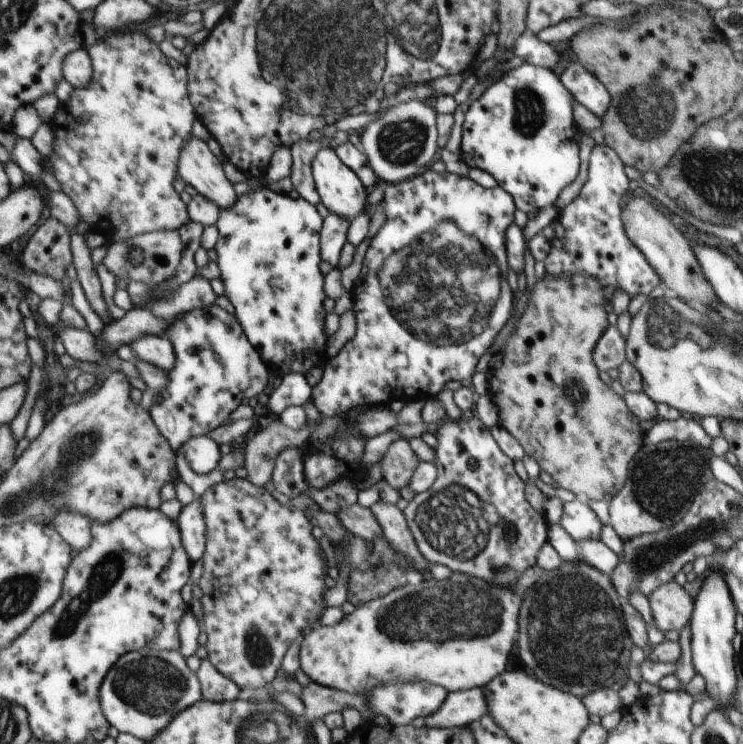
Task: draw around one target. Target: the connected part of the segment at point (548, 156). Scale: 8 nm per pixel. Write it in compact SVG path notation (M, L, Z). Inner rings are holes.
M522 63L520 66L509 69L501 76L501 78L491 85L483 86L474 95L472 103L468 106L467 112L464 116L462 124L460 140L460 152L459 157L468 166L468 168L480 168L483 172L490 174L497 186L502 187L507 191L507 194L511 195L514 199L519 210L527 213L537 212L539 209L546 209L554 205L554 202L558 199L558 194L565 188L576 176L577 168L579 168L579 156L577 156L577 142L575 142L575 136L577 136L577 128L573 126L573 118L571 118L571 104L573 104L573 95L566 89L566 87L559 84L560 80L557 80L553 76L553 72L548 68L543 68L537 65L529 63Z

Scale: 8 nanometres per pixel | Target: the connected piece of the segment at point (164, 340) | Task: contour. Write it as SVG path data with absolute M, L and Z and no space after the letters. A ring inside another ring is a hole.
M147 335L136 340L131 346L134 356L155 364L159 368L172 371L178 362L175 347L169 337Z

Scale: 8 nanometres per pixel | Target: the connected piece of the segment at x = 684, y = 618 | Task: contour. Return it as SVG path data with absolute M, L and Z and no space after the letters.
M674 581L659 585L648 597L653 623L661 633L666 630L679 631L687 622L691 622L691 608L694 608L691 596L677 586Z

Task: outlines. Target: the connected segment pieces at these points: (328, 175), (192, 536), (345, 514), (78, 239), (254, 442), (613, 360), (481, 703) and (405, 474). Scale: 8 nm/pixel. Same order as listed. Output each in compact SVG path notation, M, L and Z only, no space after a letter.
M330 147L312 158L312 177L320 200L329 213L350 221L363 210L367 198L363 182Z
M195 498L191 504L181 508L177 518L180 524L183 546L192 562L202 560L207 547L207 525L200 498Z
M355 503L352 507L339 511L335 516L351 536L360 536L367 541L382 536L382 528L374 519L374 514L369 508Z
M74 232L73 234L74 266L78 274L78 280L83 285L91 306L107 326L115 320L111 318L107 302L103 298L101 278L99 278L99 274L95 270L95 264L93 264L93 258L91 258L91 248L87 244L86 235L87 232Z
M278 418L266 427L260 428L243 445L245 452L244 468L247 480L256 485L265 485L270 480L277 455L287 447L304 450L308 433L306 428L286 427Z
M609 324L597 340L597 344L594 344L593 360L595 366L598 366L598 369L603 372L617 368L626 360L624 348L625 340L615 326L612 327Z
M481 687L449 692L443 706L424 719L428 727L467 727L488 714L484 690Z
M404 438L391 443L379 462L382 480L391 488L399 490L410 484L418 462L421 461Z

